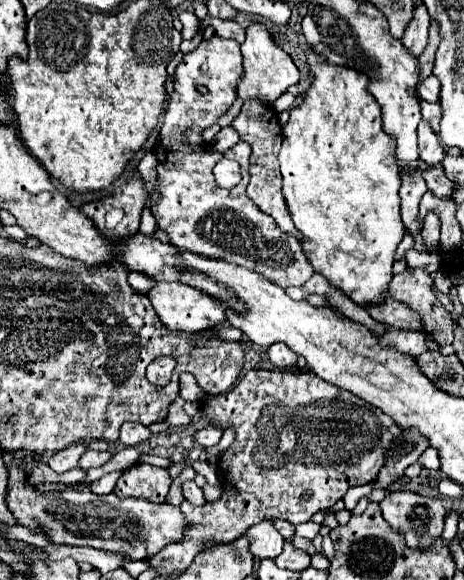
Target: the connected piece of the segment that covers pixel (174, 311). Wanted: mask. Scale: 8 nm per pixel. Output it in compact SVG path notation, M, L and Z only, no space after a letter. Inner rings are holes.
M155 281L153 289L147 295L157 311L157 315L161 317L161 321L165 323L165 327L169 327L171 331L203 331L203 329L215 329L219 327L219 323L225 323L225 311L205 293L201 293L199 289L193 289L191 285L185 283L167 283L167 281Z

